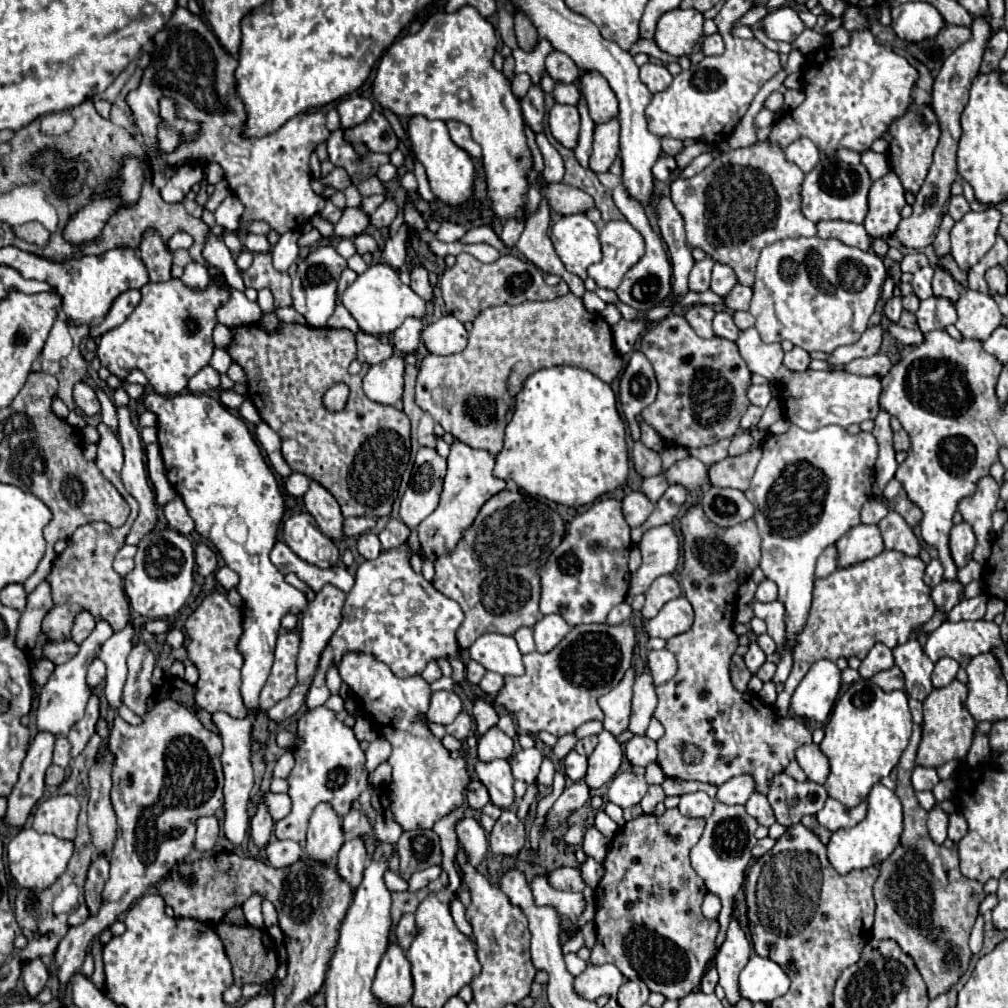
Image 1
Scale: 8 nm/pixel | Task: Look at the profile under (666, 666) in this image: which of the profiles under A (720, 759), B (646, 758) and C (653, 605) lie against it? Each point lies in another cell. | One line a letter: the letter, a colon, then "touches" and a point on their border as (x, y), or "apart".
A: touches (676, 666)
B: apart
C: apart

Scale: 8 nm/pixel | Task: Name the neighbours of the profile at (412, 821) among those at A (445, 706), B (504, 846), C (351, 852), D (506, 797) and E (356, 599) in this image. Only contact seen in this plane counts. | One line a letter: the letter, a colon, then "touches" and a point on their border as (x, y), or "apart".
A: touches (428, 708)
B: apart
C: apart
D: touches (465, 760)
E: touches (379, 661)

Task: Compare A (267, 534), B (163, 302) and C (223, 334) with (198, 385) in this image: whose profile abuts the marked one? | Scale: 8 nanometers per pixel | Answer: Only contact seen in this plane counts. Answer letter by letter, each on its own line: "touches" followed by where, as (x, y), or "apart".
A: touches (199, 393)
B: touches (195, 374)
C: apart

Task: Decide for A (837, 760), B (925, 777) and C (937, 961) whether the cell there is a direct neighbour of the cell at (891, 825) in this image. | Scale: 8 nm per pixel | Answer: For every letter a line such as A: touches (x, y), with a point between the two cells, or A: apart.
A: touches (871, 788)
B: apart
C: touches (902, 828)

